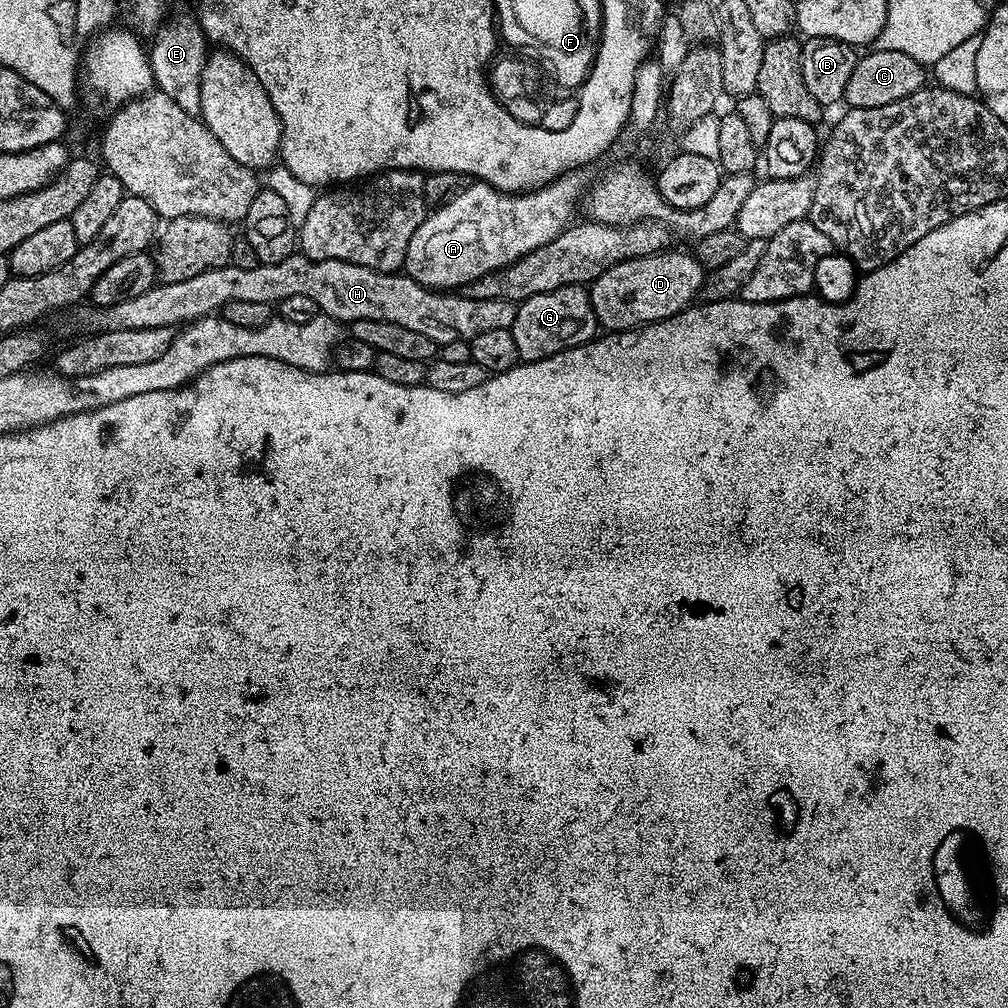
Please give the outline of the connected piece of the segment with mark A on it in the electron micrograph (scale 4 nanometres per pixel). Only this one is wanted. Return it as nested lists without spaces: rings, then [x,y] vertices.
[[[580,170],[565,172],[557,180],[551,180],[544,188],[535,188],[533,192],[523,194],[500,192],[488,184],[474,182],[450,203],[439,205],[425,215],[418,230],[414,230],[414,238],[410,238],[403,271],[411,280],[417,280],[423,288],[460,290],[463,289],[460,288],[463,284],[464,287],[470,286],[488,272],[496,272],[518,262],[526,254],[538,250],[538,246],[546,246],[546,242],[558,238],[558,234],[566,231],[577,219],[576,207],[579,204],[581,207],[582,197],[590,184],[584,174]]]

